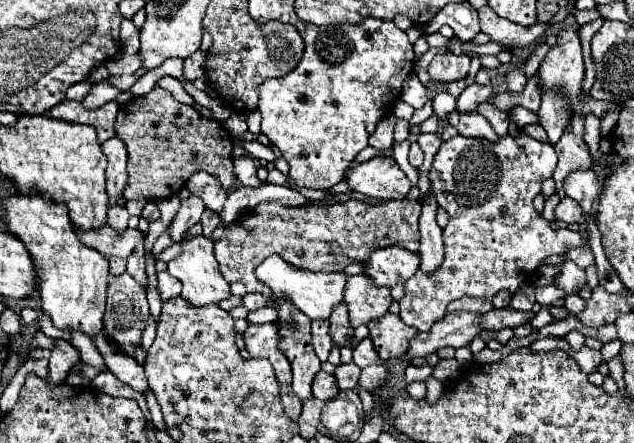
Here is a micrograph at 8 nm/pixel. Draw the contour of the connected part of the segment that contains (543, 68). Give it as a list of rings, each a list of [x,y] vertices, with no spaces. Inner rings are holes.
[[[564,29],[556,35],[556,45],[546,53],[546,57],[544,57],[544,61],[538,69],[538,75],[542,79],[542,91],[556,87],[556,85],[560,85],[564,89],[564,95],[570,99],[570,103],[574,107],[574,113],[582,113],[582,115],[594,113],[596,117],[604,117],[610,109],[616,107],[610,101],[594,101],[592,97],[582,95],[580,83],[582,83],[582,77],[584,77],[584,61],[582,61],[580,37],[578,37],[578,31],[574,31],[574,29]]]

